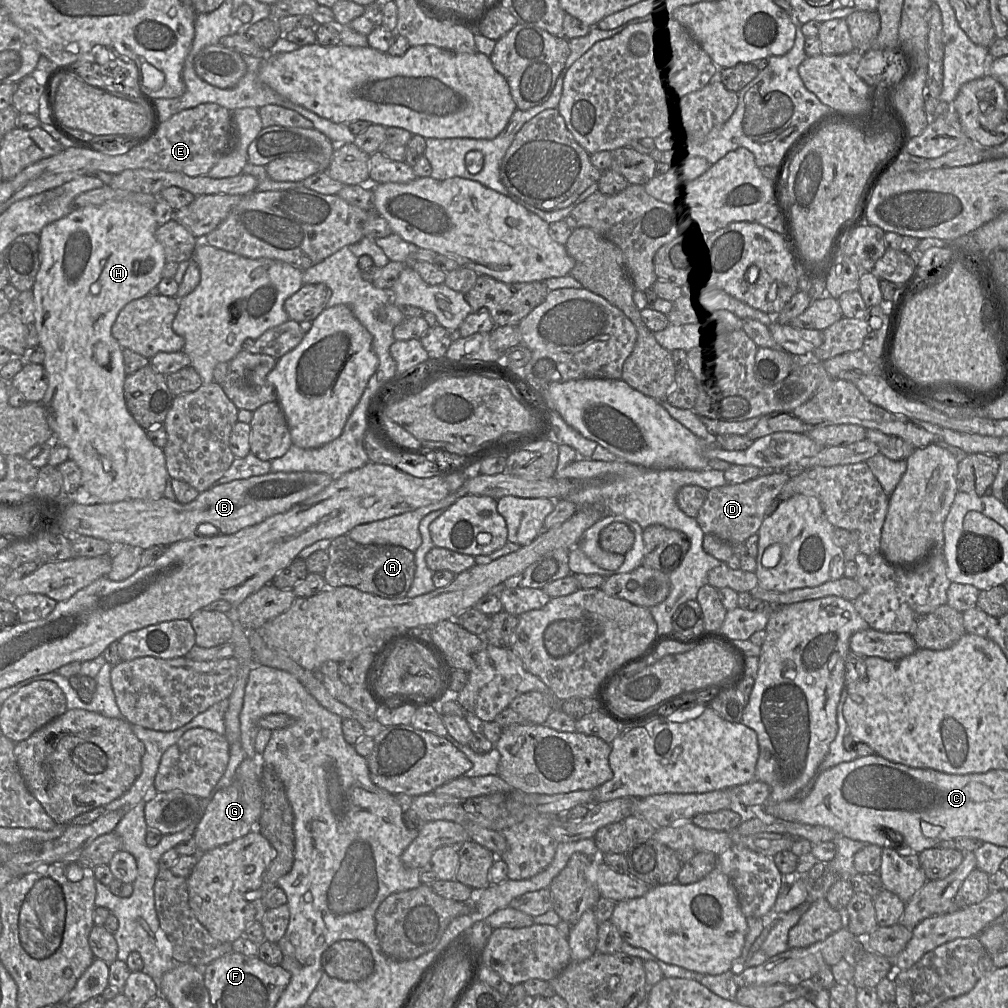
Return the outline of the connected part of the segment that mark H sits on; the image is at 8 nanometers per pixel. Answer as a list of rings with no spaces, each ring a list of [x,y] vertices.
[[[107,201],[101,205],[78,207],[65,217],[46,225],[40,232],[40,268],[32,288],[35,302],[35,321],[40,346],[45,351],[43,366],[48,376],[48,389],[41,404],[47,412],[47,420],[54,432],[54,444],[61,444],[69,449],[69,459],[76,462],[82,471],[81,492],[78,498],[86,498],[86,504],[113,503],[124,500],[158,500],[164,497],[167,480],[170,478],[166,458],[162,448],[154,445],[143,429],[129,412],[124,397],[126,373],[123,362],[123,348],[113,337],[111,331],[119,312],[132,300],[154,293],[162,277],[166,264],[163,245],[156,238],[158,223],[153,209],[130,201]]]

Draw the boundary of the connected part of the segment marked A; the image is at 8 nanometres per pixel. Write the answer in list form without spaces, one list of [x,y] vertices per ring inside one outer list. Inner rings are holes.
[[[344,534],[331,540],[327,552],[329,563],[322,574],[327,588],[350,586],[383,598],[407,597],[416,571],[415,554],[412,551],[396,545],[363,545]]]

